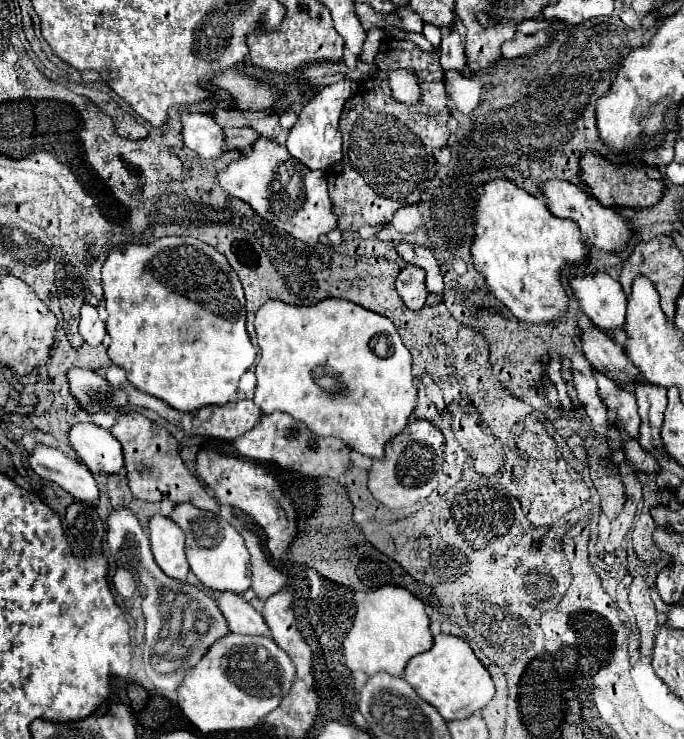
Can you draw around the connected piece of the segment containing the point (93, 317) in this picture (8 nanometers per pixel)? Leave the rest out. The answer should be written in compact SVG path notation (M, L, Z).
M91 304L81 306L81 320L79 320L79 334L91 346L97 346L105 338L105 322L99 318L99 312Z

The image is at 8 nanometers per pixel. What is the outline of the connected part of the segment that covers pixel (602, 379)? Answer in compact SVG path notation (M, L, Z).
M595 372L595 378L597 378L599 398L605 402L607 408L617 412L617 416L621 420L621 426L623 426L623 432L627 436L637 438L639 436L639 422L641 422L641 418L637 414L635 394L627 392L627 390L619 390L615 386L615 382L611 378L607 378L605 374Z

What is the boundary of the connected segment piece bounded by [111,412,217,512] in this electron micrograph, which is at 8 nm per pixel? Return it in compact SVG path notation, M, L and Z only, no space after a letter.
M127 412L115 422L115 426L111 428L111 434L123 446L129 488L135 494L135 498L149 500L149 502L159 502L159 500L173 500L177 504L191 502L201 510L217 512L217 502L207 494L201 482L183 464L179 456L179 444L159 424L151 422L149 418L137 412Z

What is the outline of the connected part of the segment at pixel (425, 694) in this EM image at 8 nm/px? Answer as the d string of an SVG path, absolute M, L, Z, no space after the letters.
M437 634L435 644L429 652L413 656L405 666L403 678L425 702L435 706L447 722L479 712L495 694L493 680L473 650L461 638L449 634Z

